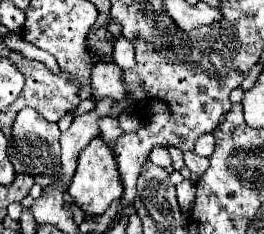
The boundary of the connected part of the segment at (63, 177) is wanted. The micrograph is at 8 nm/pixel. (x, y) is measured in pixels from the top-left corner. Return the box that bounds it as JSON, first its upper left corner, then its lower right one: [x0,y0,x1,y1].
[55,99,115,183]

